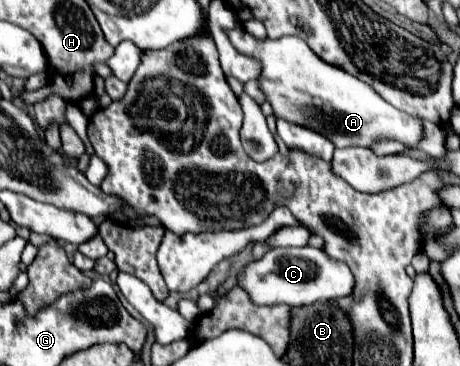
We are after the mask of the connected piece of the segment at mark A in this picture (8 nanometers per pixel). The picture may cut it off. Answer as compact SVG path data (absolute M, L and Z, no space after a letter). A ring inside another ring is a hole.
M241 26L225 30L225 34L237 52L261 64L261 76L257 82L265 100L273 106L275 118L303 124L327 136L335 148L371 148L381 140L397 140L411 150L425 136L425 128L419 118L407 116L407 112L393 108L369 84L363 84L363 80L357 76L351 76L349 72L343 72L343 68L335 68L333 64L327 64L315 56L315 52L311 52L311 48L299 36L259 40Z

